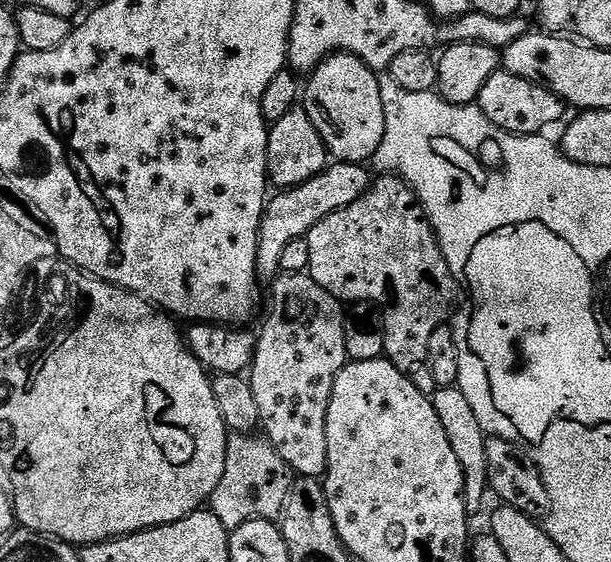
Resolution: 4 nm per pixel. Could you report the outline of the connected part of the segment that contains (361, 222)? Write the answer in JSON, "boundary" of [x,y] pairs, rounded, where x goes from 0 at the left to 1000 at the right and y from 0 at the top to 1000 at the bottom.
{"boundary":[[[622,313],[617,324],[614,319],[604,329],[601,342],[591,352],[579,356],[579,363],[573,363],[566,372],[534,384],[501,422],[507,441],[507,470],[504,472],[502,486],[509,488],[512,498],[527,512],[534,512],[534,520],[540,520],[540,527],[550,532],[552,539],[607,541],[614,546],[619,553],[622,577],[628,584],[627,635],[642,644],[645,655],[651,655],[651,662],[658,662],[658,669],[664,669],[671,676],[671,683],[678,683],[678,690],[684,690],[692,701],[705,703],[715,692],[715,685],[710,669],[704,669],[704,655],[697,641],[697,610],[704,605],[704,596],[710,591],[710,584],[728,578],[741,564],[743,546],[750,537],[750,504],[730,470],[727,452],[720,447],[720,429],[715,427],[714,415],[707,411],[707,400],[702,399],[699,384],[694,383],[692,367],[681,358],[679,342],[651,315]]]}

